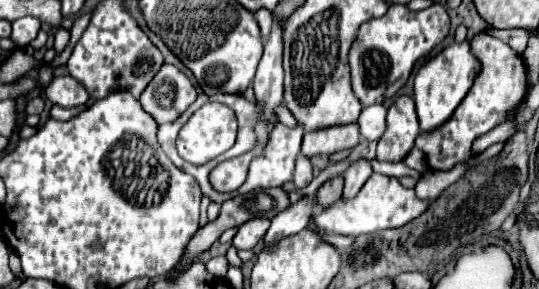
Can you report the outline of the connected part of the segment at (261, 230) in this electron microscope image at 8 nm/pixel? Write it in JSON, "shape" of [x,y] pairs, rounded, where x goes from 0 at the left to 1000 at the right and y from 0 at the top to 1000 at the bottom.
{"shape":[[[469,754],[469,761],[455,768],[455,775],[447,775],[436,824],[432,824],[432,851],[440,865],[469,865],[469,858],[477,858],[477,844],[484,837],[484,810],[492,810],[495,789],[499,789],[495,754]]]}

